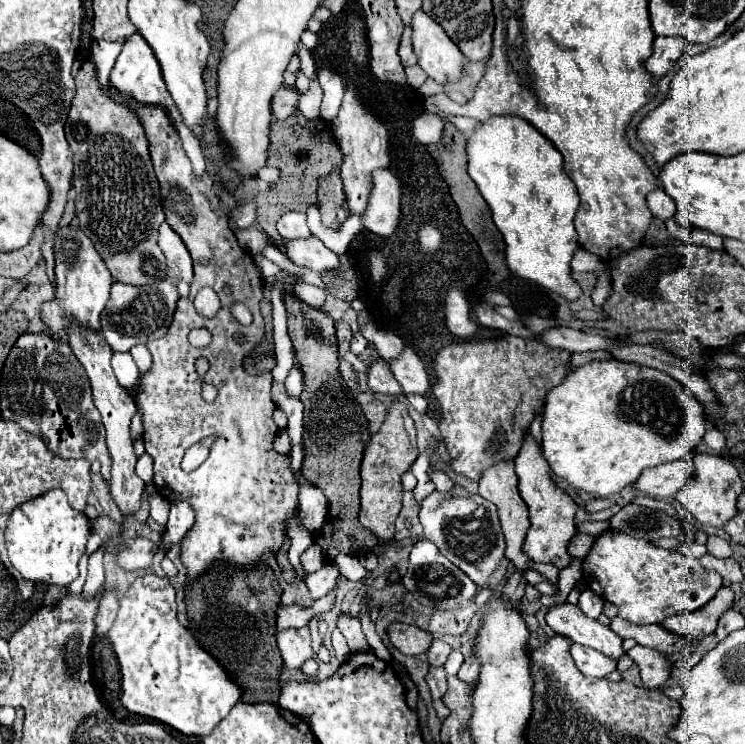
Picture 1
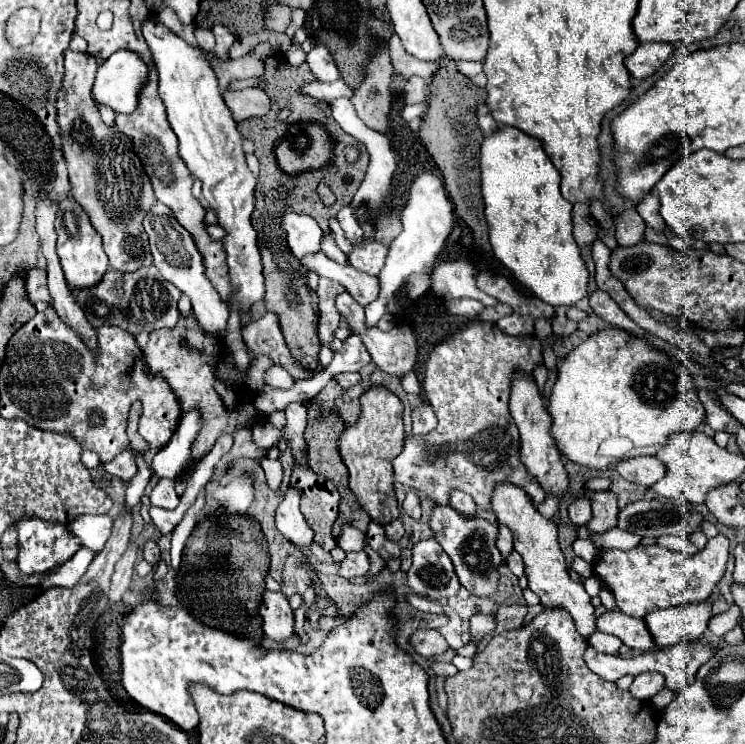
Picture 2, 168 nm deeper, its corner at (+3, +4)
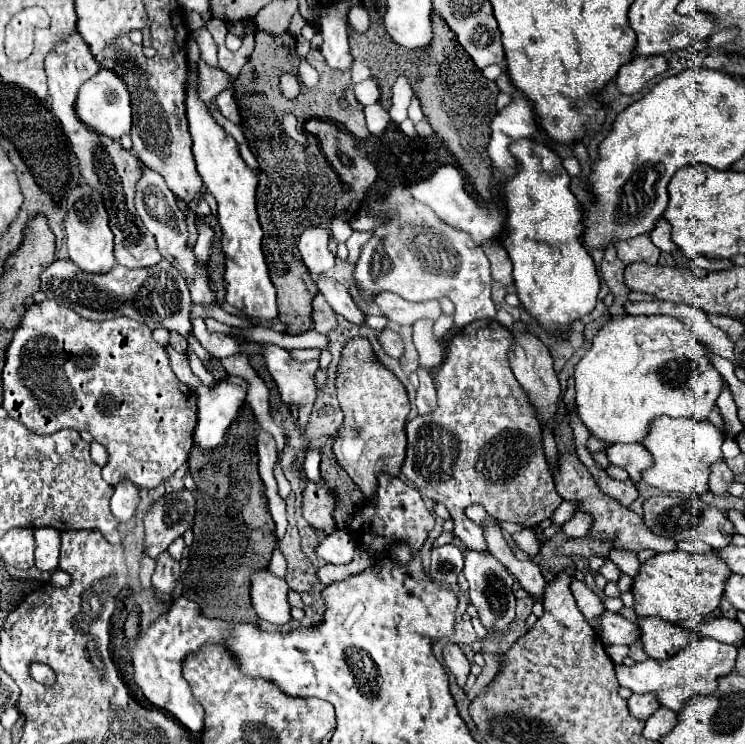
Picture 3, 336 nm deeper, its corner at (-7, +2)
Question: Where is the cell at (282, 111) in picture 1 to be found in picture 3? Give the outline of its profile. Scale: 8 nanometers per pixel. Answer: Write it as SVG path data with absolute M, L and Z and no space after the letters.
M228 87L226 91L222 91L218 97L216 97L216 105L220 109L220 113L230 119L232 123L240 125L240 107L236 103L236 97L234 97L234 91L232 87Z

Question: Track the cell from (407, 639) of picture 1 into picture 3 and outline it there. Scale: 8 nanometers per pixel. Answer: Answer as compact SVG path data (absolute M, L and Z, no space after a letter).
M448 643L448 645L444 645L442 655L444 655L444 661L446 661L448 669L456 675L460 687L464 687L464 683L466 683L466 679L468 679L468 675L470 675L470 663L468 663L468 659L464 657L462 649L460 649L458 645Z

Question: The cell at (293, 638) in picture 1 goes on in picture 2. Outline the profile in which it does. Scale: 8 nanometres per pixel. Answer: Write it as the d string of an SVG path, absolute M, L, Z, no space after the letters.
M264 591L262 605L258 607L258 615L262 617L262 629L274 641L286 641L294 633L294 615L288 605L286 595L280 591Z

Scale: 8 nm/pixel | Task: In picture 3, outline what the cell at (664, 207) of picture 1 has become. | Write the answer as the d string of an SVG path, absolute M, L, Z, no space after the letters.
M660 217L660 219L656 221L656 227L652 229L650 239L652 239L652 243L654 243L660 251L674 253L674 251L678 249L676 243L672 241L672 225L670 225L664 217Z

